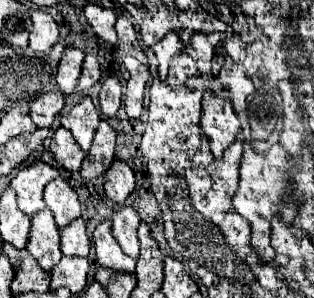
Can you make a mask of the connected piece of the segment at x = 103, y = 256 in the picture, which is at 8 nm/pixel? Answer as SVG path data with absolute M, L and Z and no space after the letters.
M109 220L101 222L95 232L93 232L93 242L95 242L95 252L97 252L97 264L109 270L117 270L117 272L135 272L135 260L125 256L125 252L121 252L121 246L117 244L117 240L111 234L111 224Z

